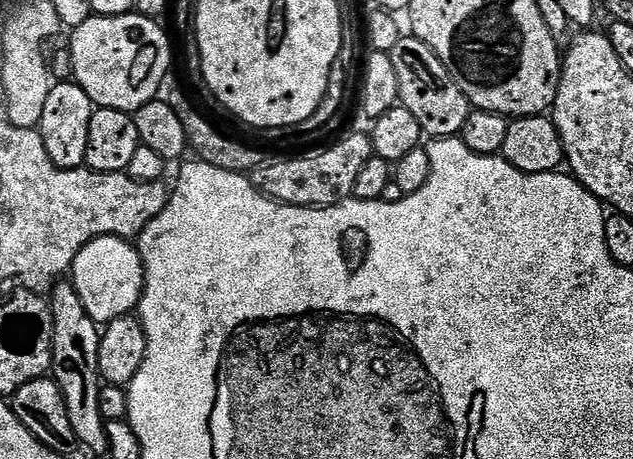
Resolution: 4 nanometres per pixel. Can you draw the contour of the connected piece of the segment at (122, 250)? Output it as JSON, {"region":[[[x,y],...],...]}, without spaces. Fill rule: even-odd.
{"region":[[[102,236],[89,241],[74,259],[71,283],[81,298],[81,306],[85,306],[89,318],[93,318],[95,324],[106,326],[114,320],[120,320],[122,316],[132,315],[143,298],[143,259],[139,256],[138,247],[122,236]]]}

